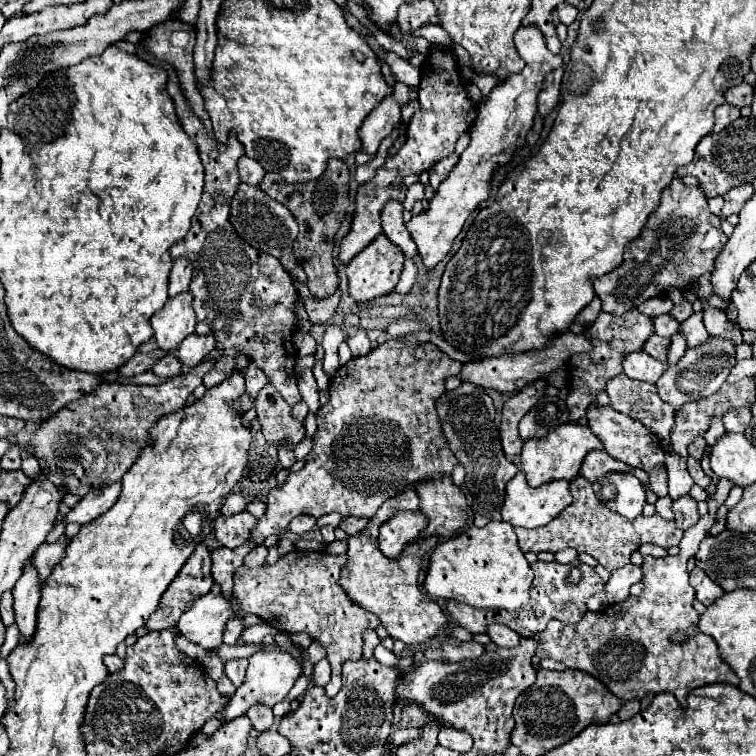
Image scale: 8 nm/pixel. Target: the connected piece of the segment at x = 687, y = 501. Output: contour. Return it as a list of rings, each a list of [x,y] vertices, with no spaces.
[[[683,496],[683,498],[679,498],[679,500],[673,502],[673,514],[675,514],[677,528],[687,530],[693,524],[697,524],[697,520],[699,520],[697,502],[691,496]]]

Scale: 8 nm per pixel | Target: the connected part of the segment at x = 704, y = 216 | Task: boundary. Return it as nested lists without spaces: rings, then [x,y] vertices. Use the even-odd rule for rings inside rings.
[[[675,178],[663,190],[661,204],[647,218],[639,238],[627,244],[623,264],[605,276],[593,278],[595,294],[601,298],[605,312],[623,314],[673,288],[687,290],[703,274],[713,272],[715,258],[725,246],[725,240],[727,236],[707,208],[703,190],[699,186],[687,186],[681,178]]]

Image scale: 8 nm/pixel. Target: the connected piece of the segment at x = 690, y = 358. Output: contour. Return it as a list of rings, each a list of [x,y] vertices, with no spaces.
[[[711,336],[703,346],[687,350],[685,356],[679,360],[679,364],[671,366],[657,380],[659,396],[667,404],[671,404],[673,410],[679,410],[683,404],[693,402],[695,396],[701,396],[701,394],[711,396],[713,392],[717,392],[723,386],[723,382],[725,382],[725,378],[733,366],[735,366],[735,344],[731,340]]]

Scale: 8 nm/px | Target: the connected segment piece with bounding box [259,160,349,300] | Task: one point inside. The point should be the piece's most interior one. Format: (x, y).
(319, 206)

